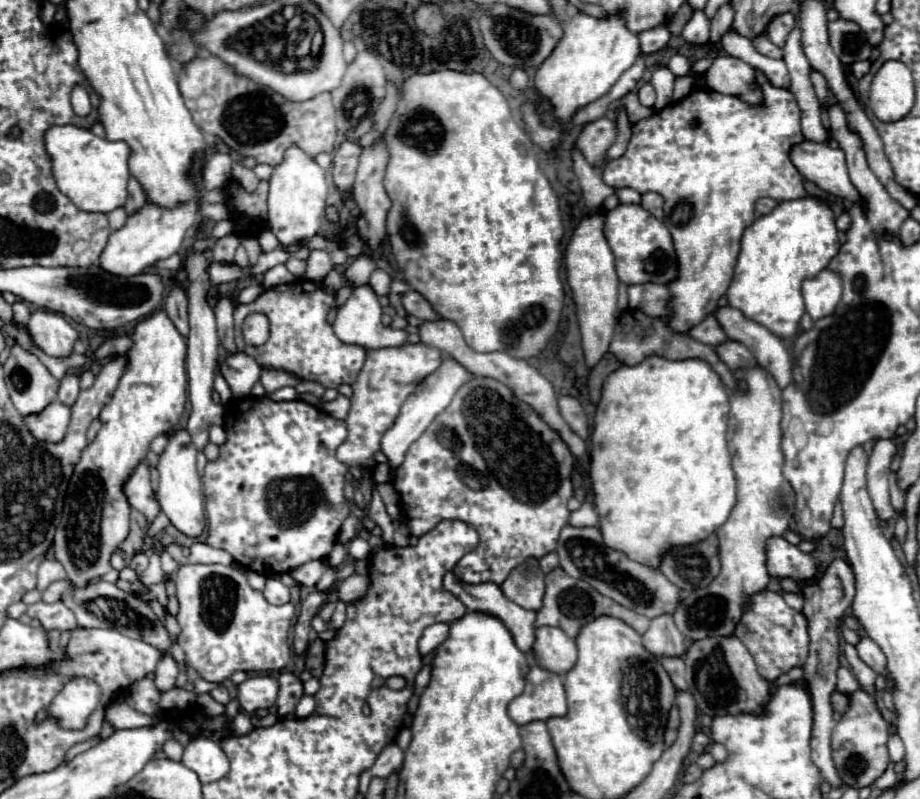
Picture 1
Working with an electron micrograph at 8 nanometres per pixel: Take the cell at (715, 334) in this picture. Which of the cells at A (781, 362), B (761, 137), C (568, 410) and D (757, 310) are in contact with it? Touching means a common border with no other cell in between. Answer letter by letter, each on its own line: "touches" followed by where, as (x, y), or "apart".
A: touches (720, 326)
B: touches (698, 322)
C: apart
D: apart

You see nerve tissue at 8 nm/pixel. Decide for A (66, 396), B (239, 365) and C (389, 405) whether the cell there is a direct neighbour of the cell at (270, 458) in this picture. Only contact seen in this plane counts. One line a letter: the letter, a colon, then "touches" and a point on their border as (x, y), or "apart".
A: apart
B: touches (241, 397)
C: touches (340, 444)

